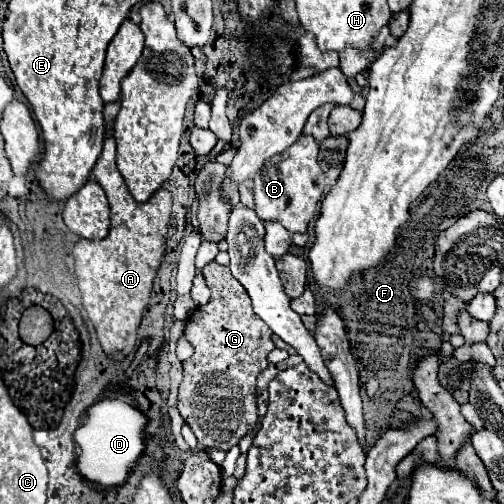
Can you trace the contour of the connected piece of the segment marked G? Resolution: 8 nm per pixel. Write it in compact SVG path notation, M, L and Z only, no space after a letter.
M210 262L204 268L204 278L206 278L206 284L208 284L212 296L210 296L210 302L204 306L198 306L186 322L184 336L194 346L194 354L182 364L184 380L180 384L178 410L202 446L228 452L258 422L256 376L268 366L266 354L270 350L274 350L274 342L272 342L270 328L264 324L264 320L260 320L254 314L250 300L248 300L248 292L242 288L242 284L238 280L234 280L228 266L218 266L216 262Z

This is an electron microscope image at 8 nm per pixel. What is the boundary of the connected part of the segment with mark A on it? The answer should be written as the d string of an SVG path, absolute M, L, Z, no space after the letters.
M106 104L104 106L104 120L108 128L108 138L104 140L102 154L92 170L96 182L104 188L108 202L110 202L110 222L112 228L104 240L78 240L74 246L74 268L78 278L78 288L82 294L82 306L96 328L98 342L108 358L114 362L124 360L134 344L136 344L136 330L140 326L144 308L148 306L152 280L156 270L162 262L166 250L166 234L170 222L170 208L172 196L168 190L156 190L148 202L136 202L116 168L116 146L114 138L110 136L112 122L118 114L120 104Z

